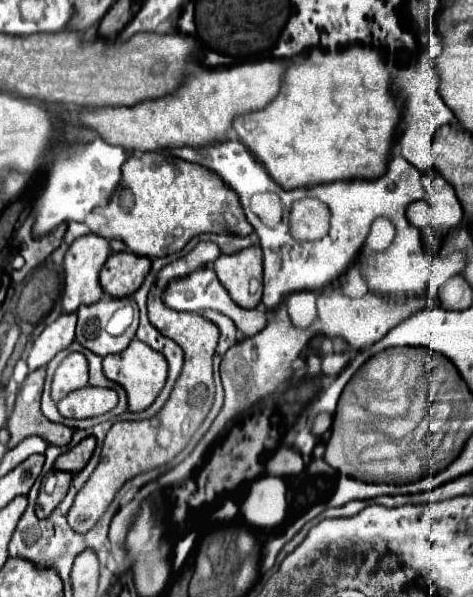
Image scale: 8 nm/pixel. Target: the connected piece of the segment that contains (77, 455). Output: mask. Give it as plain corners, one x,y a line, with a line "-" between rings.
89,435
79,445
75,445
69,451
65,451
63,455
59,455
57,461
55,461
55,469
69,471
69,473
79,473
87,465
87,461
91,459
91,455
95,451
95,443
97,443
95,437

